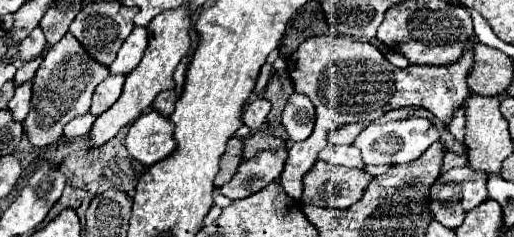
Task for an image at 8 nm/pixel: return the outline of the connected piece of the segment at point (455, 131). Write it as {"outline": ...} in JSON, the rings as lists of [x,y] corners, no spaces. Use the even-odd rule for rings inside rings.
{"outline":[[[464,107],[456,109],[456,115],[452,119],[452,123],[448,125],[448,131],[454,135],[454,139],[466,149],[466,143],[464,143]]]}

